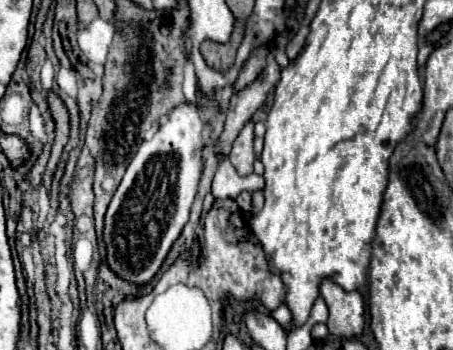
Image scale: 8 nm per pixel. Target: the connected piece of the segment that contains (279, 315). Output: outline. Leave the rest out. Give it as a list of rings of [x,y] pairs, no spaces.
[[[281,305],[278,309],[269,312],[269,314],[286,330],[291,331],[296,327],[292,321],[292,314],[286,305]]]

